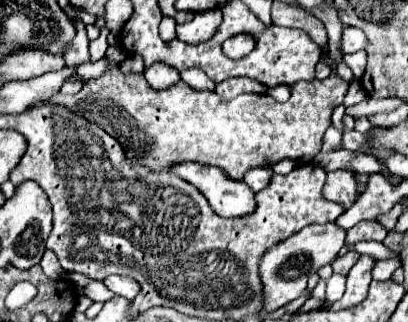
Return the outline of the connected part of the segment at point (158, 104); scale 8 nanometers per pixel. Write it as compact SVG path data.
M121 45L109 47L105 57L107 57L107 71L101 77L87 81L83 89L75 95L57 93L49 103L61 103L69 107L73 113L89 119L91 123L97 123L103 131L107 131L121 143L127 161L139 163L149 171L167 171L177 163L195 161L219 167L231 179L243 181L245 173L255 167L273 167L283 159L291 161L299 161L303 157L311 159L321 149L323 135L331 125L333 107L343 103L349 87L348 82L336 74L331 74L324 80L299 81L291 85L291 97L285 103L279 103L269 95L239 95L235 99L221 101L217 99L215 91L197 91L185 85L183 81L163 91L155 91L153 87L149 87L143 73L121 73L119 65L127 59L125 51L121 51Z

